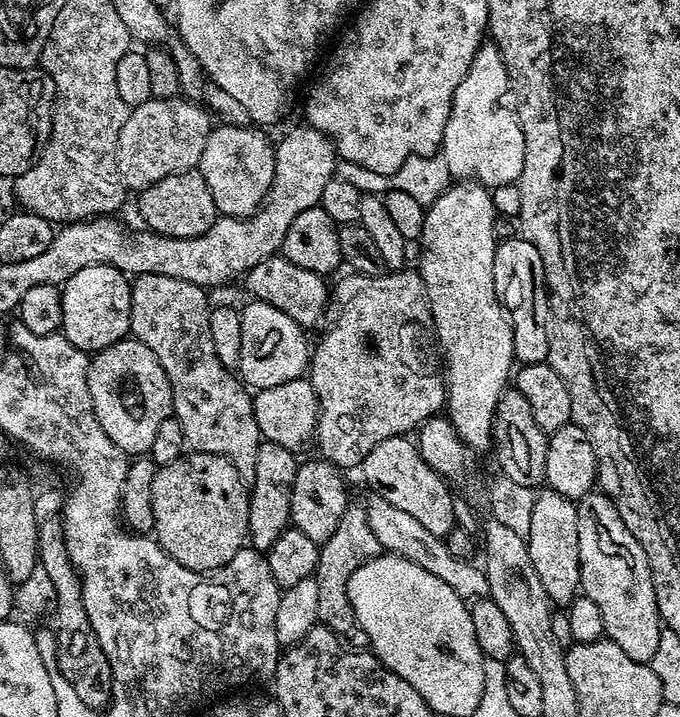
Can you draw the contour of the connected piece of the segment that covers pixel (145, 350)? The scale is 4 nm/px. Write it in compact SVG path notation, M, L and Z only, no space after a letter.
M135 338L106 346L89 359L88 385L94 414L116 447L128 454L147 453L154 442L154 430L172 412L172 387L154 358L154 350Z

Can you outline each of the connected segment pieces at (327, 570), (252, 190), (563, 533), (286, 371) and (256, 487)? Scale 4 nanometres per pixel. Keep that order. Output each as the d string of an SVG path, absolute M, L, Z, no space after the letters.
M356 502L349 503L342 514L342 522L338 522L338 530L334 530L328 541L320 545L320 557L314 573L314 578L318 582L318 620L344 643L345 648L350 648L353 652L367 652L370 645L366 630L362 630L354 614L348 583L354 570L358 570L358 566L381 555L381 552L382 545L378 542L374 530L370 528L368 509L363 503Z
M220 122L206 138L206 148L202 150L198 171L202 178L206 178L206 186L210 186L217 213L243 218L252 215L264 203L276 173L274 140L272 144L271 138L264 132L267 131L263 127L251 123Z
M551 490L537 491L527 541L530 562L534 562L534 571L538 573L548 599L556 606L571 604L581 591L578 514L575 503Z
M253 299L251 303L240 312L242 348L238 372L243 383L249 389L259 390L301 379L310 364L310 340L308 344L305 329L266 302Z
M261 441L259 454L256 456L254 482L250 485L248 498L248 540L255 551L267 553L276 539L283 534L290 524L290 494L298 467L295 453L286 450L276 443Z

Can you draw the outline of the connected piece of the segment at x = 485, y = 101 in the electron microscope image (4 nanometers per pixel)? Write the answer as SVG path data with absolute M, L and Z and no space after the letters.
M485 42L452 99L442 145L449 177L483 184L489 189L519 181L524 165L524 135L519 119L500 105L507 92L510 92L510 81L504 59L495 43Z

